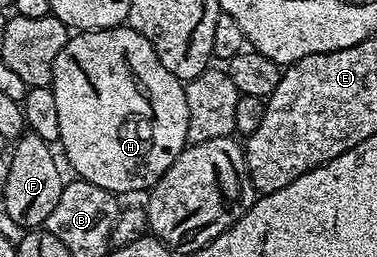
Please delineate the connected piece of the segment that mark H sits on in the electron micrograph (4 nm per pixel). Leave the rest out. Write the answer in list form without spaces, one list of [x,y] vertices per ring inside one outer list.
[[[99,28],[97,32],[69,35],[66,46],[54,58],[50,87],[58,106],[59,147],[64,147],[64,156],[76,171],[73,173],[94,186],[102,186],[102,190],[147,193],[188,144],[190,110],[186,110],[184,84],[162,66],[154,46],[132,28]]]

